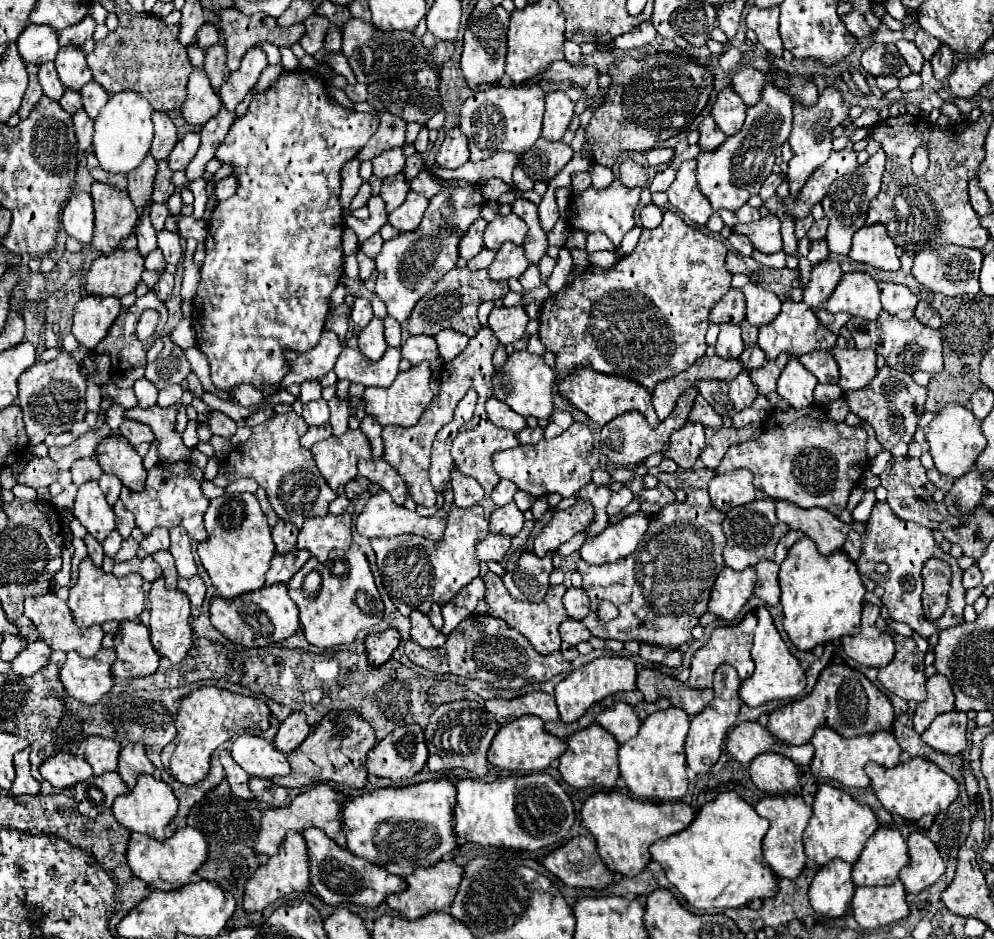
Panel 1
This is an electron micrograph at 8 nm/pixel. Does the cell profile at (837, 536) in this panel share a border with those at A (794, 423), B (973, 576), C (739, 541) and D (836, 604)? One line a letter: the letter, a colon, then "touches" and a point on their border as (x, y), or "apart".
A: touches (808, 508)
B: apart
C: touches (779, 518)
D: touches (818, 549)

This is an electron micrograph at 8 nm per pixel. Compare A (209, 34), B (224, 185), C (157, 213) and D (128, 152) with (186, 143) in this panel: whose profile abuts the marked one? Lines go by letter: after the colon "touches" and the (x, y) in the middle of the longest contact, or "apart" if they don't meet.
A: apart
B: apart
C: apart
D: apart

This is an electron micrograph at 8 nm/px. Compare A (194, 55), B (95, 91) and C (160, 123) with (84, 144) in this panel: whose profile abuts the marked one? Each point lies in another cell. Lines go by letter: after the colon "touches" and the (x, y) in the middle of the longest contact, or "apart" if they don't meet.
A: apart
B: touches (87, 113)
C: apart

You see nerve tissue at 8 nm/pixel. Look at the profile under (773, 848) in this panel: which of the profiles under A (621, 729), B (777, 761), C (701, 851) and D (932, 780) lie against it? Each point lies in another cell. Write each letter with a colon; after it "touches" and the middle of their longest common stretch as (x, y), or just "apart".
A: apart
B: touches (778, 794)
C: touches (762, 842)
D: apart

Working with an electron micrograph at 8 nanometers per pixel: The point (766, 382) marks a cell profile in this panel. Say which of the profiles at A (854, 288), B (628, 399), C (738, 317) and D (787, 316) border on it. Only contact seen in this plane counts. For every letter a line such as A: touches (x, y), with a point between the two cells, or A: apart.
A: apart
B: apart
C: apart
D: touches (779, 354)

